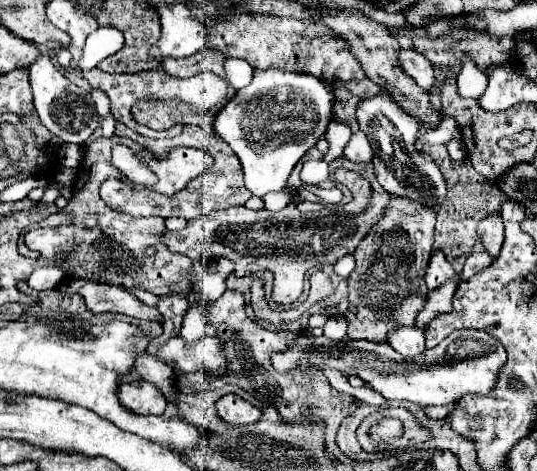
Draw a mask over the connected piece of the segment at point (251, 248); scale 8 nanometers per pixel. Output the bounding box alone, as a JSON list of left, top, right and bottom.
[166,164,390,304]

